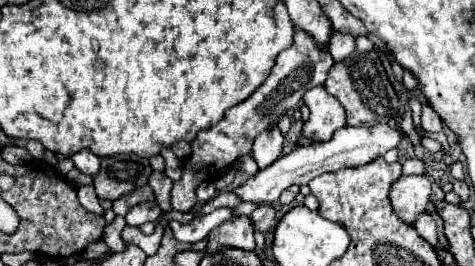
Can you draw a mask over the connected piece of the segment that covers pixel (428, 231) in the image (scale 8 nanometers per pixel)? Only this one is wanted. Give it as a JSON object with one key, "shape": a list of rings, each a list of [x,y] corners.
{"shape":[[[421,213],[419,217],[417,217],[417,223],[415,223],[415,229],[417,229],[417,233],[427,241],[427,243],[431,243],[433,247],[437,247],[439,245],[439,237],[437,237],[437,223],[435,223],[435,219],[431,217],[431,213]]]}

